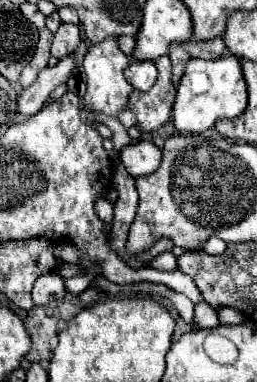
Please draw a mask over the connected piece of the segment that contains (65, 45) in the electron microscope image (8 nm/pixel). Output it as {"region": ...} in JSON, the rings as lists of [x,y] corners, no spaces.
{"region":[[[62,23],[60,29],[54,33],[52,55],[54,55],[56,59],[62,59],[62,57],[74,53],[78,45],[80,45],[80,31],[78,31],[78,27],[76,27],[76,25]]]}

